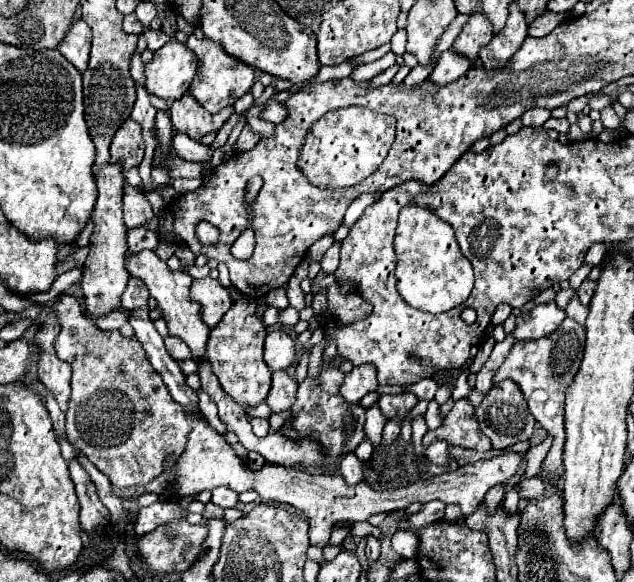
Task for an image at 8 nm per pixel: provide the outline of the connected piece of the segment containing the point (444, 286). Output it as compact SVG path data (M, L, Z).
M408 206L398 218L398 236L394 242L398 254L396 286L400 296L414 308L424 312L446 312L460 306L472 292L474 274L472 264L460 252L454 230L426 208Z

